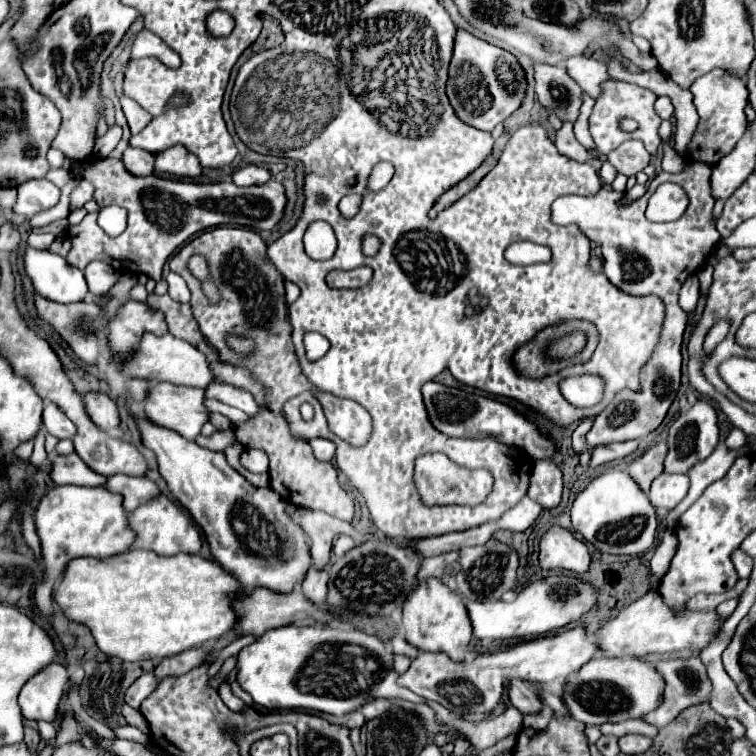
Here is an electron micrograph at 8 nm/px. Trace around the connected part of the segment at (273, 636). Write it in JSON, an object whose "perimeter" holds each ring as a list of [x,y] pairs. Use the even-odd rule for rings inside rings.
{"perimeter":[[[282,626],[282,628],[274,628],[274,630],[264,632],[264,636],[260,636],[254,644],[246,646],[238,654],[238,670],[240,670],[238,672],[238,682],[252,696],[252,700],[258,706],[264,706],[264,708],[270,708],[270,710],[298,710],[298,708],[304,708],[304,710],[316,710],[316,712],[326,712],[326,714],[334,714],[334,716],[344,716],[348,712],[358,710],[360,706],[364,706],[366,702],[370,702],[374,698],[386,698],[386,700],[390,700],[390,698],[410,698],[410,700],[418,698],[410,690],[406,690],[398,684],[398,672],[394,672],[392,664],[394,664],[392,650],[382,640],[378,640],[376,636],[362,634],[360,630],[336,630],[336,628],[324,628],[324,626]]]}

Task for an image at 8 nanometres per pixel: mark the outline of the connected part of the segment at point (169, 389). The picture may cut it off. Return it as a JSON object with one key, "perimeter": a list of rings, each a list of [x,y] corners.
{"perimeter":[[[158,382],[150,390],[144,416],[164,428],[176,430],[188,440],[194,440],[200,434],[202,426],[208,422],[204,400],[206,394],[202,388]]]}

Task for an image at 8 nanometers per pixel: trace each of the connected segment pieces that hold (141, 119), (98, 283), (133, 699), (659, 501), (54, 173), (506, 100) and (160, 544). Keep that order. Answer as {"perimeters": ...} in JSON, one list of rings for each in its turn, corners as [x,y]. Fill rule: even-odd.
{"perimeters":[[[[120,96],[120,102],[122,102],[122,110],[126,114],[126,120],[130,124],[130,130],[132,134],[138,134],[148,122],[150,122],[150,114],[146,110],[142,110],[132,98],[128,96]]],[[[90,262],[84,268],[84,278],[88,282],[90,294],[102,296],[118,282],[120,274],[108,262]]],[[[153,672],[142,674],[128,690],[126,690],[126,704],[132,708],[140,708],[140,704],[157,688],[158,680]]],[[[660,474],[650,488],[650,502],[654,508],[672,510],[686,494],[690,482],[686,474]]],[[[58,168],[58,170],[50,170],[48,172],[48,176],[46,176],[52,184],[56,184],[58,188],[62,188],[66,182],[68,182],[68,178],[70,178],[70,174],[66,172],[66,170],[62,170],[62,168]]],[[[456,28],[452,60],[448,66],[446,96],[462,122],[478,130],[492,132],[496,124],[504,122],[512,112],[522,106],[526,86],[526,72],[522,70],[514,54],[480,40],[464,28]]],[[[158,496],[134,510],[130,514],[130,526],[134,532],[138,532],[138,538],[134,542],[134,548],[144,548],[144,550],[154,550],[162,556],[174,556],[180,552],[188,554],[198,554],[202,548],[202,536],[200,528],[192,522],[190,514],[176,502],[170,502],[166,496]]]]}

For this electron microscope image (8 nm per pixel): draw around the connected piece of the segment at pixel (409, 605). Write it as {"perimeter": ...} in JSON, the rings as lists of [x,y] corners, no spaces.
{"perimeter":[[[438,578],[418,582],[412,594],[404,600],[402,628],[406,640],[418,650],[446,652],[456,662],[464,660],[464,648],[470,644],[472,638],[472,626],[464,600]]]}

